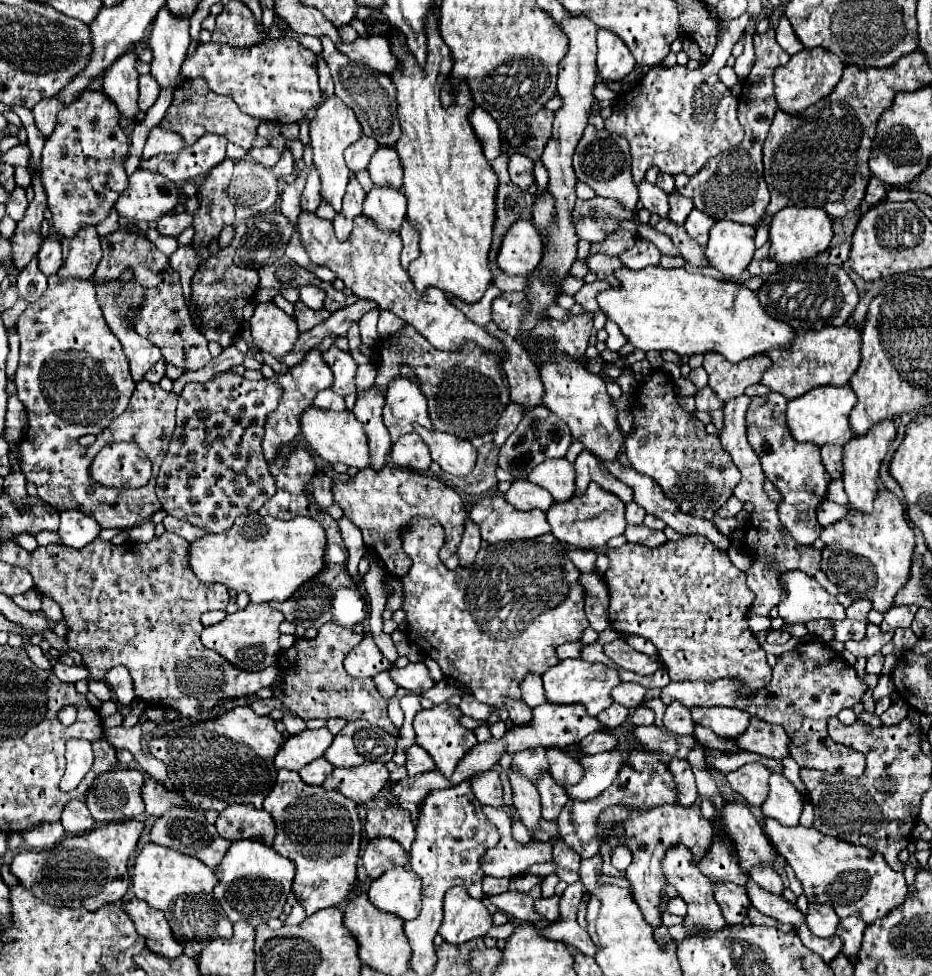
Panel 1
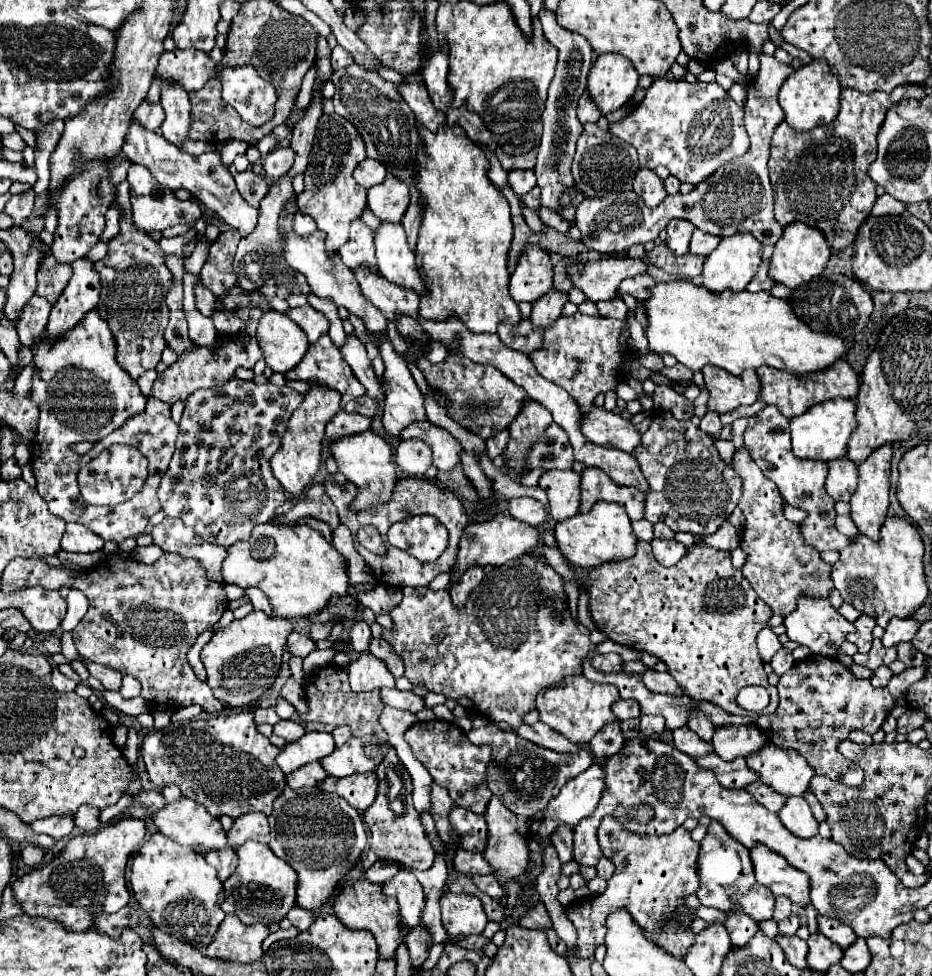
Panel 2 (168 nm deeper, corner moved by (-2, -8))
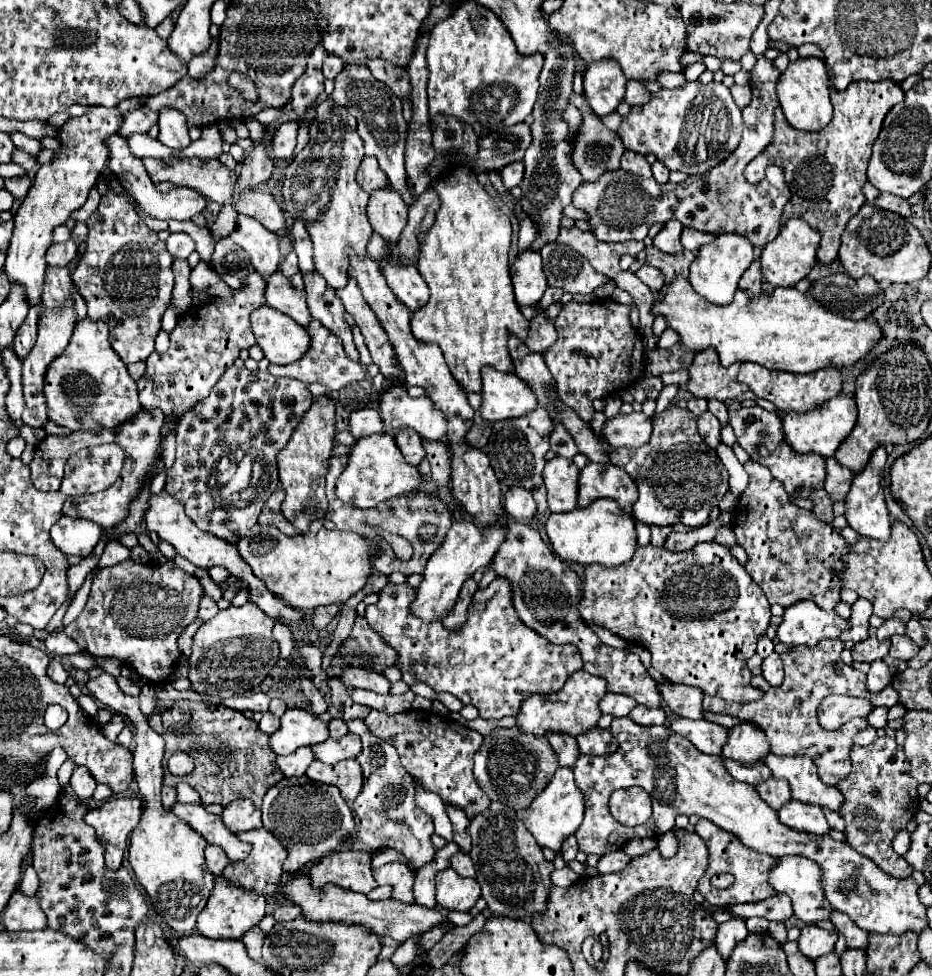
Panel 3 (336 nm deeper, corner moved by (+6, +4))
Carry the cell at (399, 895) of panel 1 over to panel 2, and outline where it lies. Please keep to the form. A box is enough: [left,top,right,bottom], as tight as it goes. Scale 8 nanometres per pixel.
[382,871,424,927]

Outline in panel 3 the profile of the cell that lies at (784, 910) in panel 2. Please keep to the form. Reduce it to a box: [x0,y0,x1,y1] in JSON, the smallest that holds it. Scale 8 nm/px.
[726,893,794,923]

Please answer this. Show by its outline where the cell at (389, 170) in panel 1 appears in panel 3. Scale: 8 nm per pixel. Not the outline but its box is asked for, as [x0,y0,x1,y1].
[368,189,408,245]

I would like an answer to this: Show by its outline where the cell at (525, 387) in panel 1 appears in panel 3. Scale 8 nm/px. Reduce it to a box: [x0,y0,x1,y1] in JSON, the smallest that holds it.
[486,407,554,515]

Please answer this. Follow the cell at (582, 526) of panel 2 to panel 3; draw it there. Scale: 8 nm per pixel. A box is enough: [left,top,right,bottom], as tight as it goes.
[546,501,636,567]

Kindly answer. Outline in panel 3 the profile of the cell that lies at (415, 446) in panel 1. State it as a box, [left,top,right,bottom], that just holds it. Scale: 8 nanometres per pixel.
[394,429,424,465]

